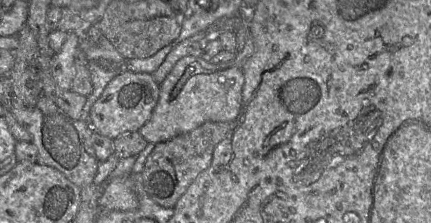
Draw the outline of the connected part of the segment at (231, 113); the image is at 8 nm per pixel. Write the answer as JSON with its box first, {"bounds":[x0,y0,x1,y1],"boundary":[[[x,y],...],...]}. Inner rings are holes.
{"bounds":[138,35,254,145],"boundary":[[[250,35],[244,48],[238,53],[235,52],[235,57],[225,63],[215,64],[190,55],[179,59],[160,83],[158,102],[150,119],[138,131],[143,138],[156,145],[206,122],[234,122],[241,108],[242,68],[254,51],[252,41]]]}

